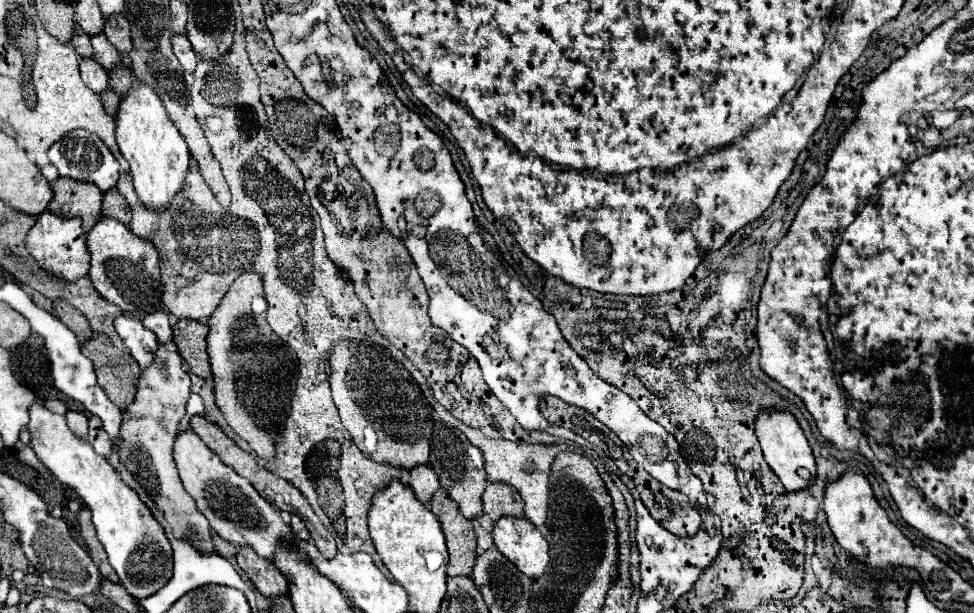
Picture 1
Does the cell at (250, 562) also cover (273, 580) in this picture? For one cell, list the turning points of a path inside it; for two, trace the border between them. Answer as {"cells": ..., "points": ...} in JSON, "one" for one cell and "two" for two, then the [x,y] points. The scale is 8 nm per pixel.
{"cells":"one","points":[[263,568]]}

